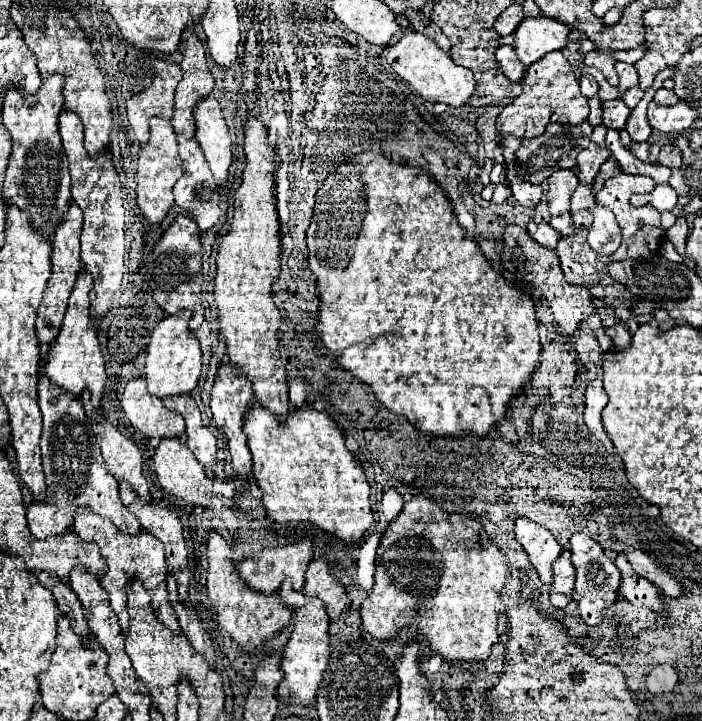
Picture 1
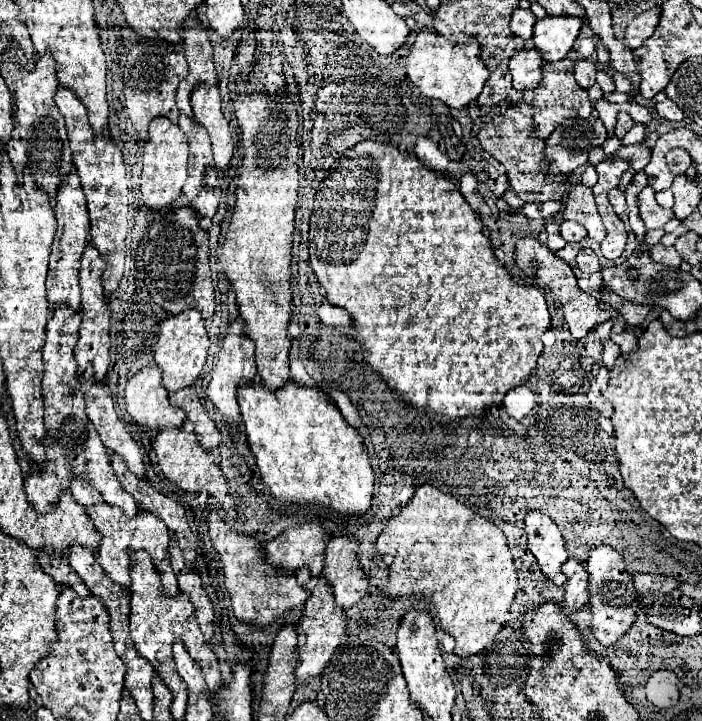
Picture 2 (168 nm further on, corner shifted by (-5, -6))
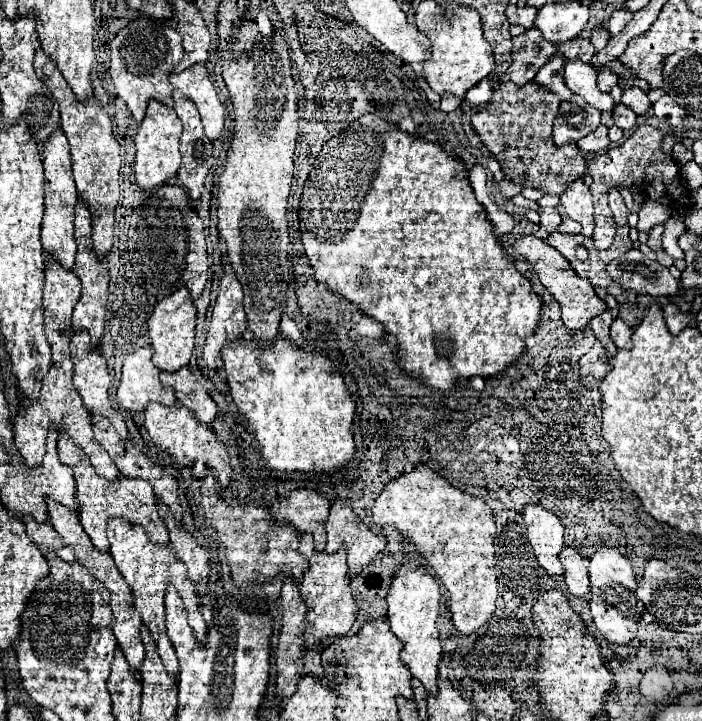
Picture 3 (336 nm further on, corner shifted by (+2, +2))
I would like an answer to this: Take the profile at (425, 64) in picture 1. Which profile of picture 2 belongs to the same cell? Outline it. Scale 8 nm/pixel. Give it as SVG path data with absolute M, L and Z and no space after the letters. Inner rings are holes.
M423 30L415 36L415 42L409 46L409 54L405 56L405 70L409 80L419 88L419 92L427 98L437 98L445 102L449 108L465 108L473 104L485 82L487 82L487 68L479 60L479 44L453 44L443 36Z

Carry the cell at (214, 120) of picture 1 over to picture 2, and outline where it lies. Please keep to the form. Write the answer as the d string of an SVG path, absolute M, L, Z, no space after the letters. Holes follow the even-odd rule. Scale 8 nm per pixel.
M201 84L191 94L191 106L193 106L195 122L201 124L209 132L217 168L227 170L229 162L233 158L233 140L231 140L229 124L221 112L219 88Z

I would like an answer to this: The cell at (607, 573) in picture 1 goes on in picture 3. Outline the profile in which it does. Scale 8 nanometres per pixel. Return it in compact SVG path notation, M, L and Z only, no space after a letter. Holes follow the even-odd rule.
M600 548L590 558L590 610L596 628L604 634L606 640L614 644L630 644L632 638L636 638L638 622L644 614L644 604L640 604L636 596L636 576L632 570L632 564L628 558L624 558L616 548Z

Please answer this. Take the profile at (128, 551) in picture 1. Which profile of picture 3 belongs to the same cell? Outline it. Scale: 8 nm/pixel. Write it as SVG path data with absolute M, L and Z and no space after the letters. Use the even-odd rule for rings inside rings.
M60 434L58 438L58 454L60 460L64 464L70 464L74 470L74 480L76 480L76 500L78 500L78 516L80 522L86 530L86 534L90 536L92 544L106 552L108 550L108 538L106 538L106 524L108 518L120 516L132 524L142 524L150 536L150 540L154 542L168 542L168 530L162 522L162 518L158 516L156 510L156 498L152 492L152 486L146 480L136 480L136 478L126 478L120 476L116 482L108 482L102 476L96 476L94 468L90 466L88 456L82 452L82 448L78 448L72 438L68 434Z

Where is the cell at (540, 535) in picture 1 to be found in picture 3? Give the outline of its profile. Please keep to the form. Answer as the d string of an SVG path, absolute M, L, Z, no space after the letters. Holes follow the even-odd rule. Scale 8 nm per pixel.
M526 504L524 508L524 522L526 522L526 542L530 544L530 550L538 562L540 568L548 572L548 576L564 576L564 566L560 562L560 552L564 550L564 524L556 514L542 508L540 504Z

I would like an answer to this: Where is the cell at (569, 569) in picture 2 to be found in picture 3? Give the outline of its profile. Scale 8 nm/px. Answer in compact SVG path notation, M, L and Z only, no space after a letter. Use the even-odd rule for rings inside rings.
M568 546L562 550L560 560L564 564L564 580L568 586L568 592L574 596L586 596L590 592L590 580L588 580L586 562L580 556L580 552Z

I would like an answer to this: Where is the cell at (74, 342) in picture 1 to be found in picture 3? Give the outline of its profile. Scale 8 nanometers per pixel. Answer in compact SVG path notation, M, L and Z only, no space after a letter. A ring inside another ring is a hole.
M78 200L74 206L74 226L76 226L76 244L78 244L78 252L76 252L76 264L74 264L74 272L78 274L80 282L82 282L82 294L80 300L74 306L74 314L72 314L72 328L76 332L86 330L92 336L92 346L98 346L102 334L104 334L104 316L106 316L106 302L108 302L108 266L102 266L102 260L96 256L94 246L92 246L92 226L90 226L90 214L88 214L88 206Z

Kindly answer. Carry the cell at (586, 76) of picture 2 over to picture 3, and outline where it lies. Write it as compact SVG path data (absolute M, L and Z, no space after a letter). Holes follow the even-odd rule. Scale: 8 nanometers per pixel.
M574 38L574 40L566 40L564 44L558 44L558 50L564 58L568 60L582 60L582 62L590 62L592 56L596 54L592 42L588 38Z

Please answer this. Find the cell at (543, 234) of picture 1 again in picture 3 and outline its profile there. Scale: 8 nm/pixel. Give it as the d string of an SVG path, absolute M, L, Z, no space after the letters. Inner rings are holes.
M542 208L540 210L540 228L548 234L556 232L556 226L562 222L562 216L556 208Z

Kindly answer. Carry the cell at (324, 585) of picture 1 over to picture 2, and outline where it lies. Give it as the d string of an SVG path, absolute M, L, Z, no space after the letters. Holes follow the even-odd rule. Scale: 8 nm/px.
M345 536L329 540L323 562L323 576L333 588L335 604L341 608L353 606L367 592L367 574L357 562L357 542Z

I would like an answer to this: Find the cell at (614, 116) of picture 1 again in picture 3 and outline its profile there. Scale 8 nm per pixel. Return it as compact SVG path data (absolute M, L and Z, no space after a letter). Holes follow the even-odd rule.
M618 104L614 110L614 124L622 130L632 130L636 126L636 112L632 112L632 108L624 106L624 104Z

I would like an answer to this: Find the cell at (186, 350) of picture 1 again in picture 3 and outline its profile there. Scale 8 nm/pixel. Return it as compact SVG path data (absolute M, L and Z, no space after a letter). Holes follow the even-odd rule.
M180 288L172 296L160 300L152 310L152 320L148 320L148 336L154 348L154 364L164 372L176 372L190 362L194 348L194 328L196 328L196 308L192 296L186 288Z

